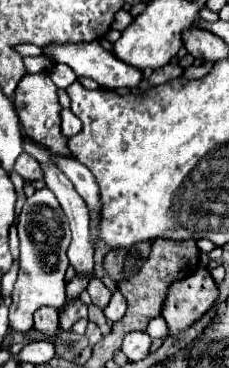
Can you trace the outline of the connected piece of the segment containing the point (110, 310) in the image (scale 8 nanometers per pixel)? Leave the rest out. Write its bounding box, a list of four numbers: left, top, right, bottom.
[104,291,126,321]

